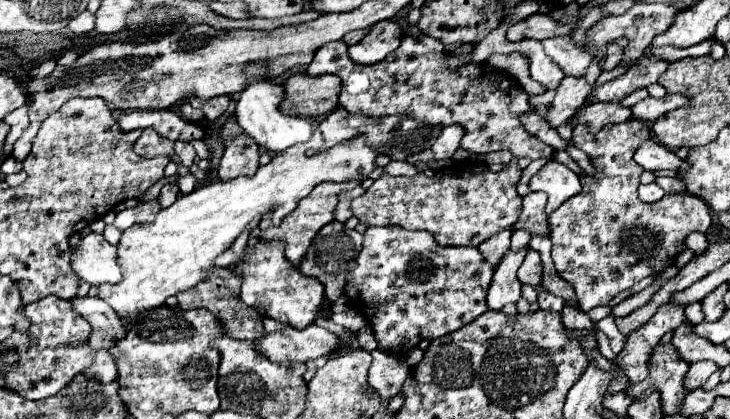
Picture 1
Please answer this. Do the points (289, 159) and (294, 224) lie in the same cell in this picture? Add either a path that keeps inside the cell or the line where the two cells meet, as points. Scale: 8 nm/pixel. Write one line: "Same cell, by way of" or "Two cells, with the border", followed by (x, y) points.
Two cells, with the border (275, 225), (279, 226), (282, 220), (288, 214), (291, 214), (292, 210), (296, 209), (298, 202), (312, 192)

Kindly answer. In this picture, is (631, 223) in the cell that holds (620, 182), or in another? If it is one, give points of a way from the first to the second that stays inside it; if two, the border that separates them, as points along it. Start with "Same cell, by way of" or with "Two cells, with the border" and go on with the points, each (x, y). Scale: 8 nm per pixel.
Same cell, by way of (611, 205)

